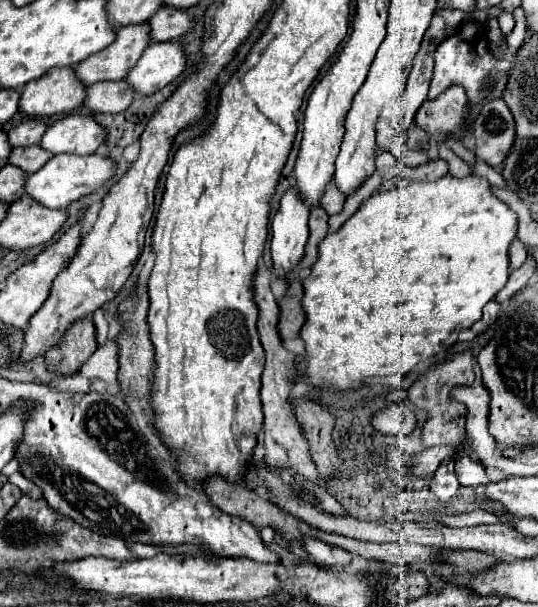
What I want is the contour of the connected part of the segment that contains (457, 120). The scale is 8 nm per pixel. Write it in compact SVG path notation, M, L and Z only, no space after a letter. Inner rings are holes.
M450 86L438 98L428 100L420 106L416 114L416 124L426 128L432 138L442 138L442 134L454 132L460 128L466 112L466 92L462 86Z

